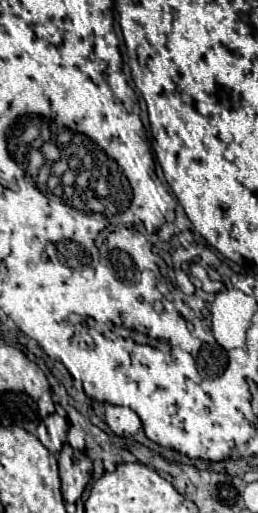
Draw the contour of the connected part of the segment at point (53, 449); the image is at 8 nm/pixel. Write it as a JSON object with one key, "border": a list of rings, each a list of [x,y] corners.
{"border":[[[58,413],[46,417],[38,427],[38,439],[50,453],[58,453],[62,449],[62,445],[66,443],[66,435],[68,435],[68,419]]]}

